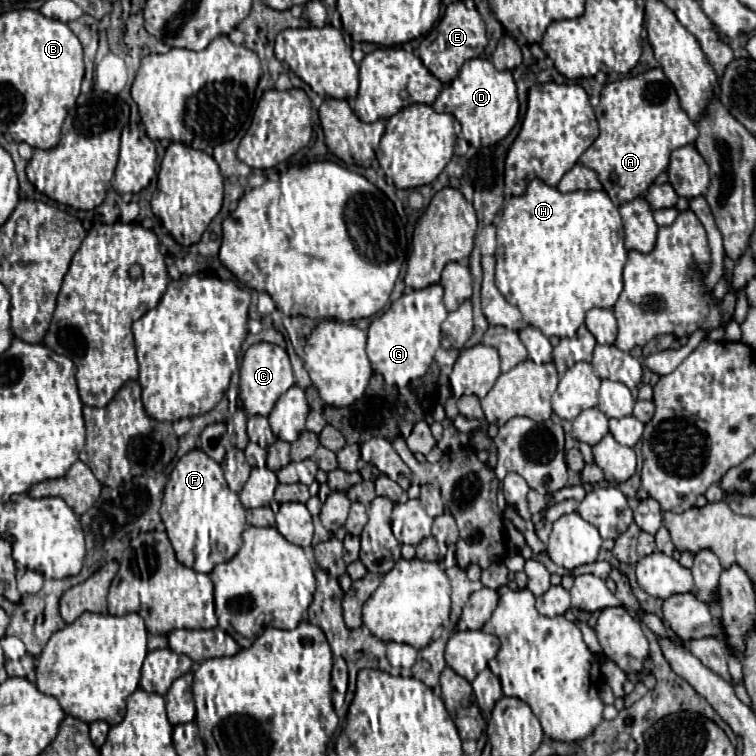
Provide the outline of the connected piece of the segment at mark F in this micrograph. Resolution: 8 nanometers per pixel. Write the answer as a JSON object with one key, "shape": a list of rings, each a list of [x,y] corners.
{"shape":[[[198,448],[176,462],[164,488],[160,515],[176,558],[192,570],[208,574],[216,564],[228,562],[242,546],[246,508],[240,504],[238,494],[228,488],[220,464]]]}

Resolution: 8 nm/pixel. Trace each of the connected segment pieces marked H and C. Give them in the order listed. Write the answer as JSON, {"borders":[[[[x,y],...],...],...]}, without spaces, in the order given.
{"borders":[[[[534,180],[528,184],[526,194],[510,198],[502,210],[502,216],[496,224],[496,240],[498,240],[498,248],[496,248],[496,286],[498,290],[504,294],[504,298],[516,306],[522,316],[524,322],[530,326],[540,328],[548,338],[550,336],[558,336],[558,338],[572,338],[578,330],[578,326],[584,324],[584,314],[592,308],[612,308],[622,292],[622,268],[626,262],[626,248],[624,248],[624,230],[622,230],[622,218],[618,212],[618,206],[612,204],[612,200],[608,198],[608,194],[604,190],[576,190],[576,192],[568,192],[562,194],[552,186],[546,186],[542,180]]],[[[270,342],[252,344],[240,364],[240,398],[244,402],[244,410],[250,416],[268,416],[276,404],[276,400],[294,386],[294,374],[290,366],[290,358],[284,348]]]]}

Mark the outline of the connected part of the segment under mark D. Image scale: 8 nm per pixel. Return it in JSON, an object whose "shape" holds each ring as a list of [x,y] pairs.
{"shape":[[[486,58],[468,60],[460,74],[442,88],[440,96],[432,104],[436,112],[454,114],[462,124],[462,136],[472,146],[488,146],[500,142],[518,122],[518,92],[508,70],[496,70],[494,64]]]}

